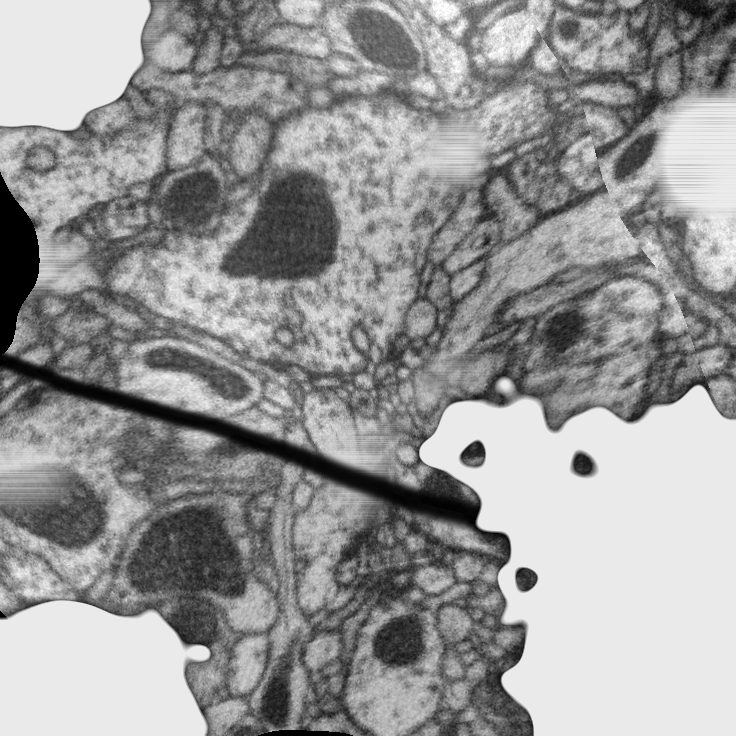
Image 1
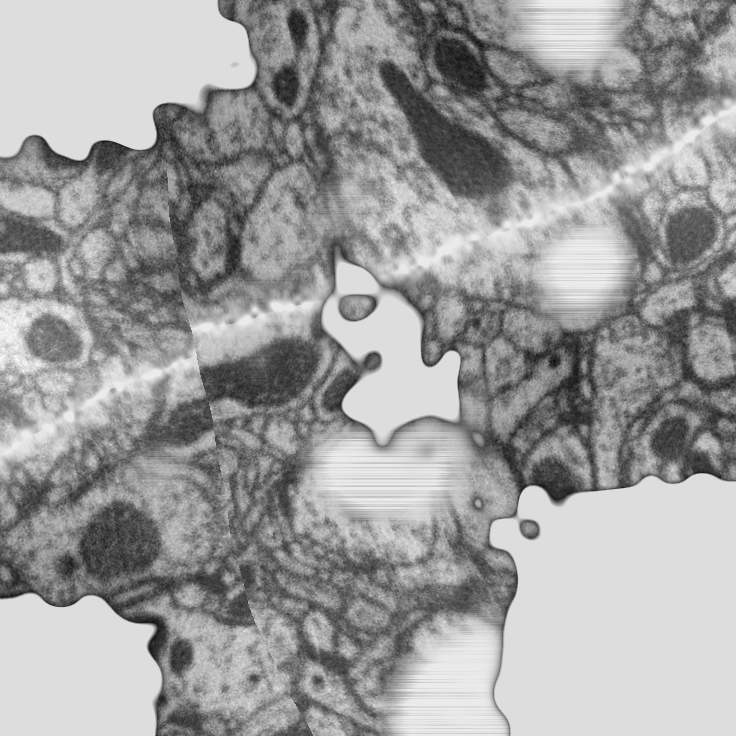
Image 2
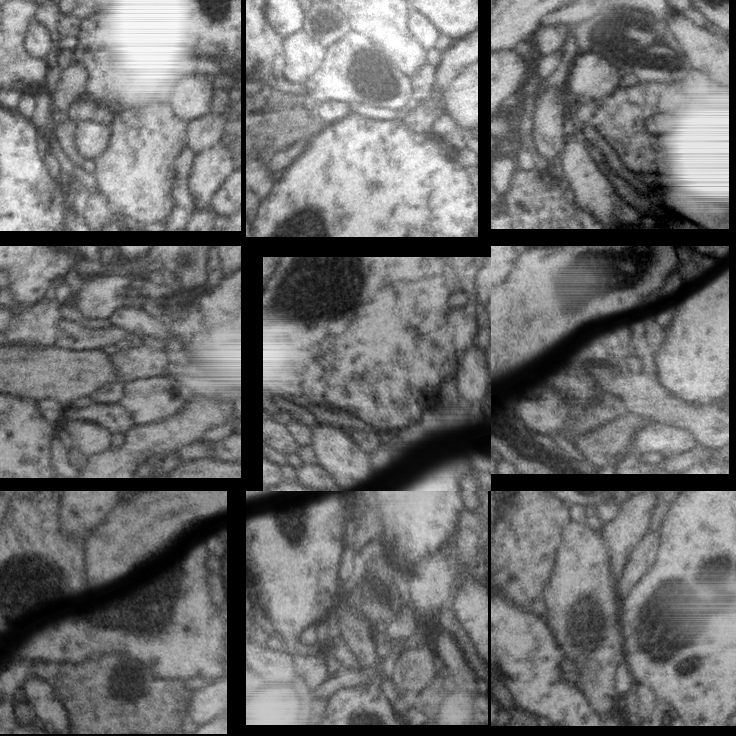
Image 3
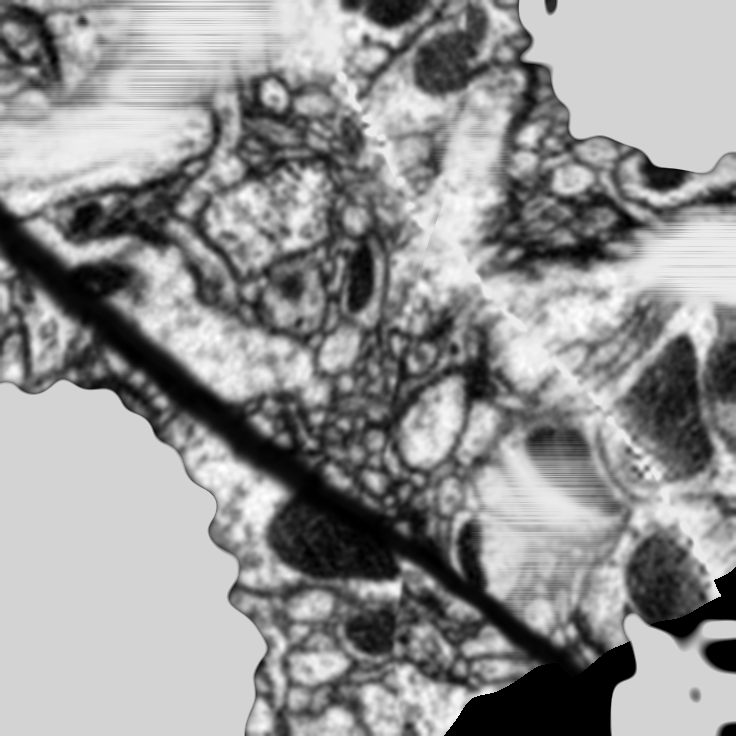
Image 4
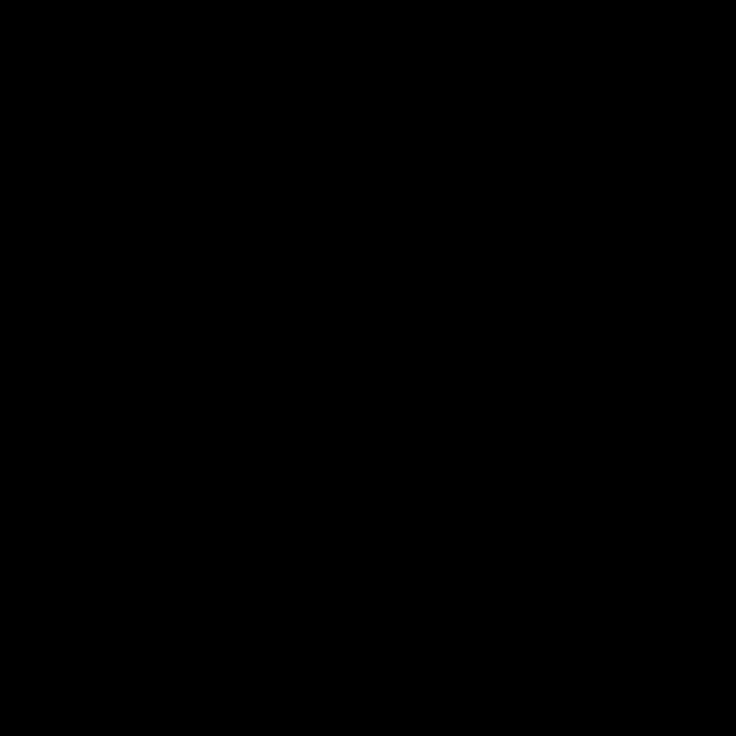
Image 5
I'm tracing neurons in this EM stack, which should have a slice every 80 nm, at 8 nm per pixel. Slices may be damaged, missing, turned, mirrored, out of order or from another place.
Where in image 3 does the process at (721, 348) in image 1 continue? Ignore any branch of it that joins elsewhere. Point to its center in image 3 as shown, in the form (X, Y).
(658, 438)

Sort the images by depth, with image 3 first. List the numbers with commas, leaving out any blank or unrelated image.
3, 4, 1, 2

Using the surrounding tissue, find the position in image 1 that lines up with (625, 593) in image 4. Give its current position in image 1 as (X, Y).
(46, 460)

